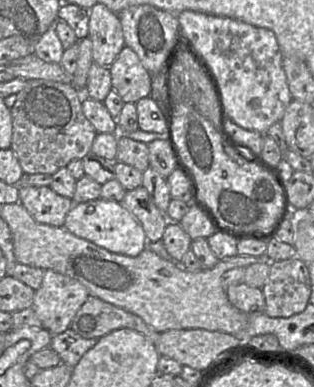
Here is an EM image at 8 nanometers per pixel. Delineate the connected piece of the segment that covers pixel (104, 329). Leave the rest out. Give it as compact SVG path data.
M91 295L77 311L69 327L85 339L100 339L123 328L143 334L158 349L161 333L150 328L139 316Z

